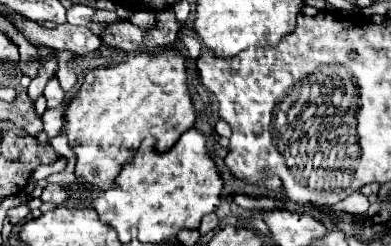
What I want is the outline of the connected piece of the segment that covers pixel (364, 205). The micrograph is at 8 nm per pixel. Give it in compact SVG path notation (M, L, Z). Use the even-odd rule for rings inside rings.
M351 193L347 199L333 205L331 213L351 213L351 215L363 215L369 209L369 201L363 193Z

